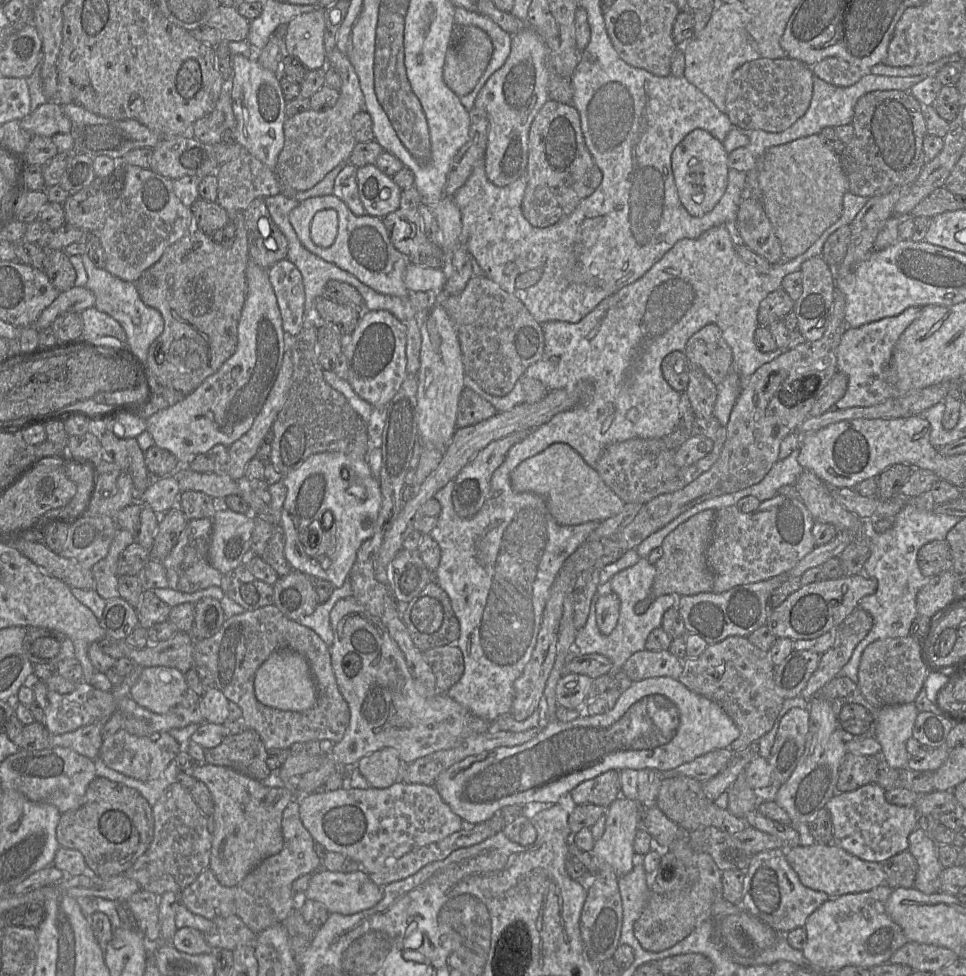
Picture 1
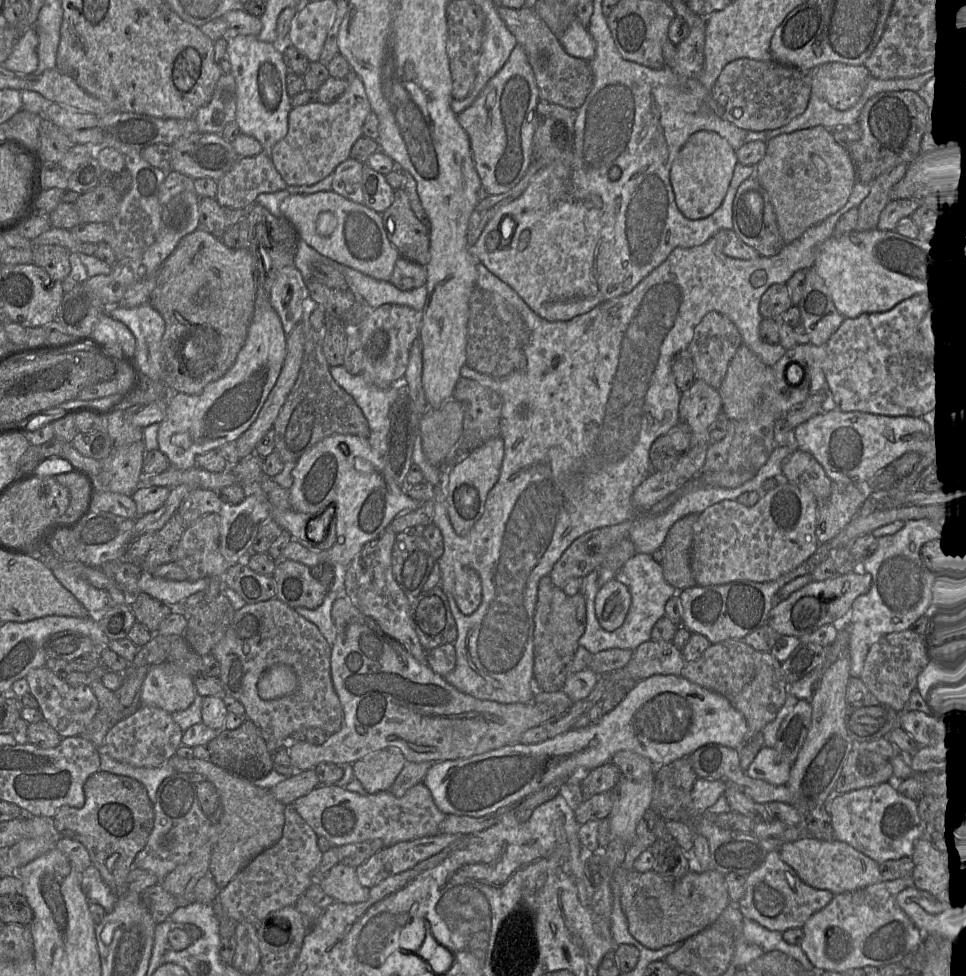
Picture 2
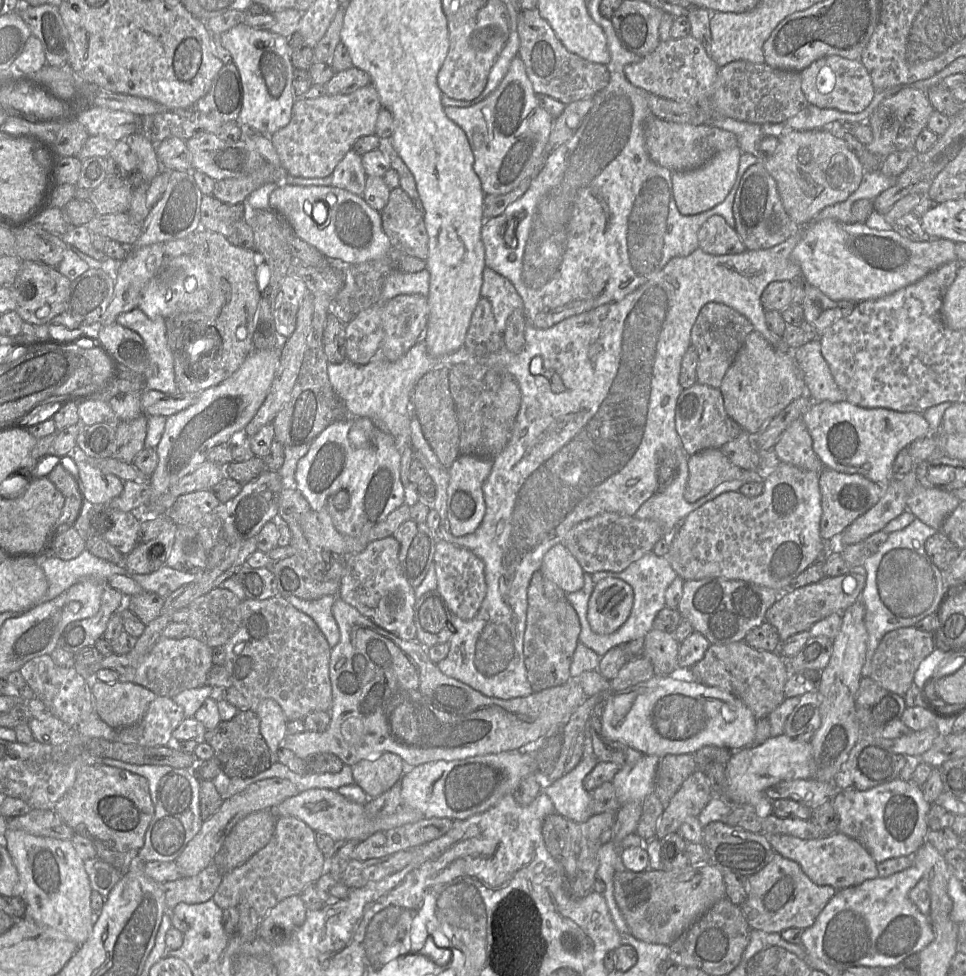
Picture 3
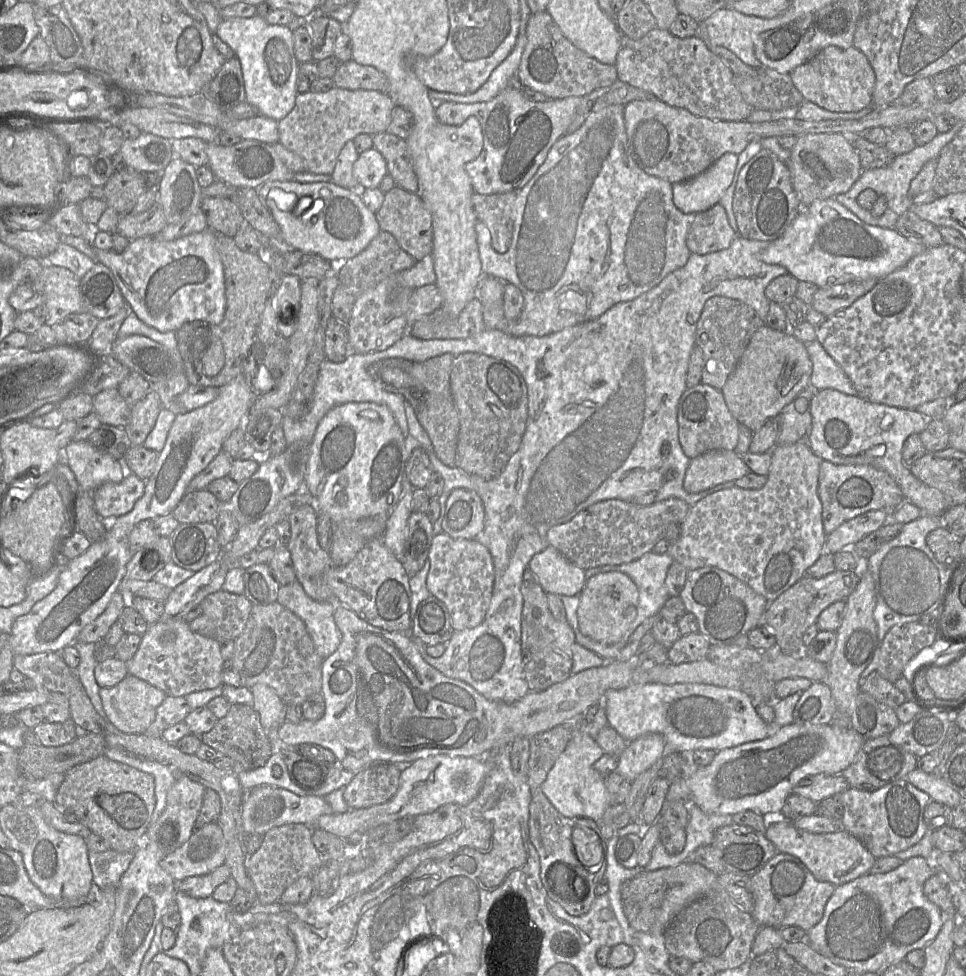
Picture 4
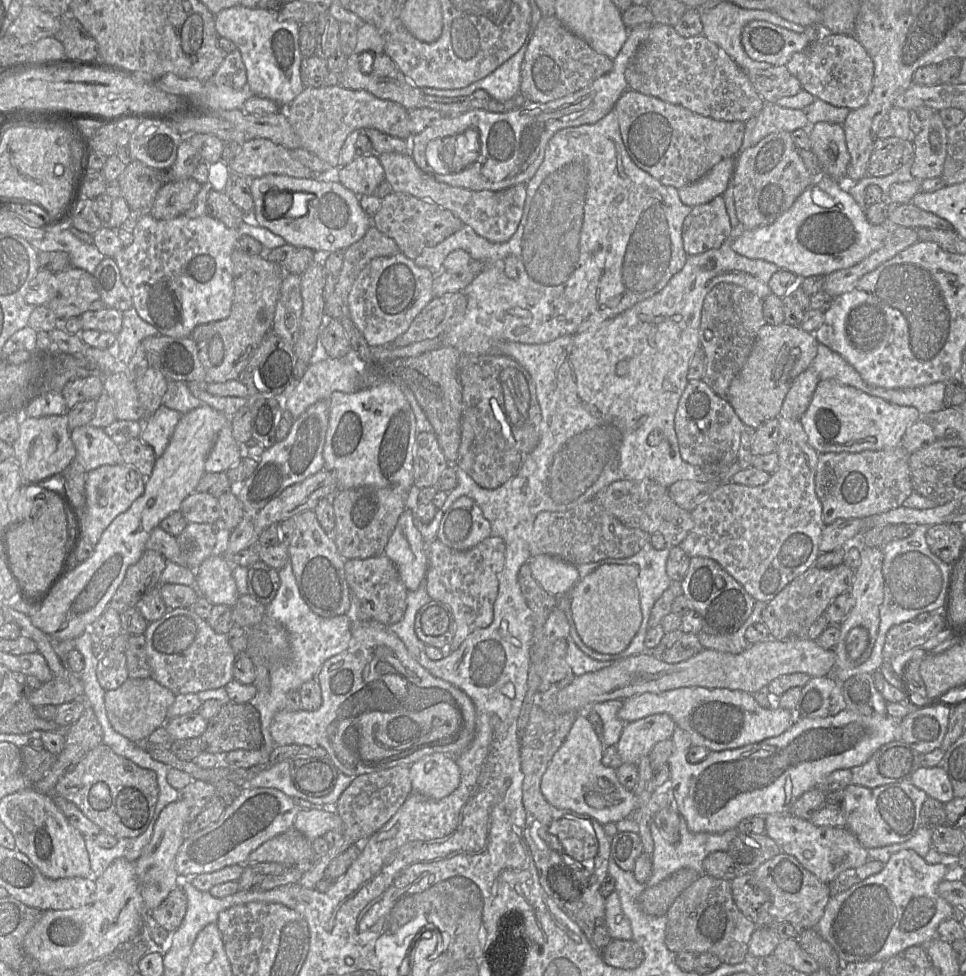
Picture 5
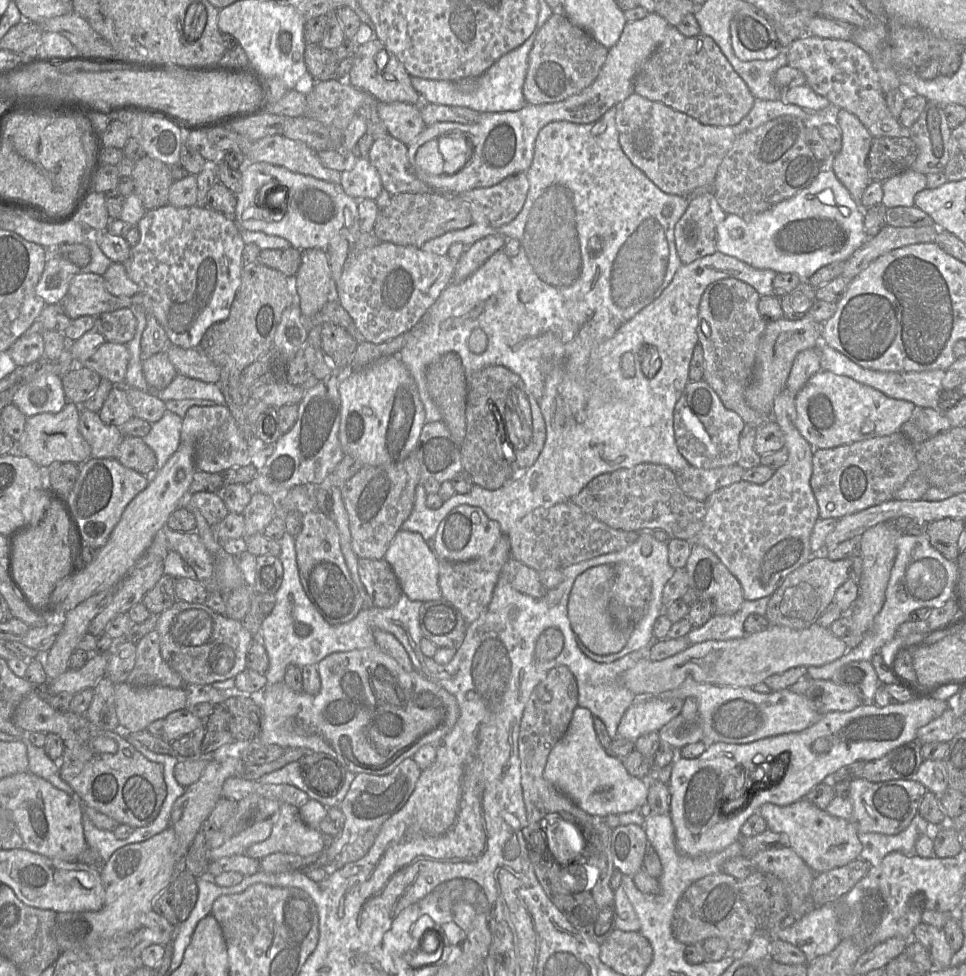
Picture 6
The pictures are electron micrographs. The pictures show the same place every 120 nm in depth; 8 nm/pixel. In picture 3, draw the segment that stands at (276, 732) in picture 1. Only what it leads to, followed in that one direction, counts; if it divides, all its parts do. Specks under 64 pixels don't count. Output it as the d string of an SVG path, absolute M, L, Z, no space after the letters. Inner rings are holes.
M284 597L242 601L239 627L224 644L224 650L223 666L231 678L232 686L249 700L249 710L256 713L256 708L261 700L273 699L282 708L288 722L296 719L304 720L308 714L316 711L330 712L332 688L329 662L332 648L315 621L294 608Z

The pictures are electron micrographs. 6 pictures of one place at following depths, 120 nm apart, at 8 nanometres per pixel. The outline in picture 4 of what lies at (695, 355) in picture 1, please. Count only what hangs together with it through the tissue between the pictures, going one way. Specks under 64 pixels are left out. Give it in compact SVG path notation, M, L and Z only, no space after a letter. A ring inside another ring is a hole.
M724 297L709 298L702 309L696 327L695 344L703 353L703 371L701 383L717 390L722 390L728 377L736 368L752 335L762 326L764 321L745 303Z

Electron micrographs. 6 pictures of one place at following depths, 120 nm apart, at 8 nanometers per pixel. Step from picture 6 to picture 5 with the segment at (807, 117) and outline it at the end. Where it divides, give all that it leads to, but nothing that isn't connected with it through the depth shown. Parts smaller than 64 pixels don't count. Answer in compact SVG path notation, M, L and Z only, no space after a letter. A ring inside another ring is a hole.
M764 103L758 114L745 122L739 153L773 132L793 132L799 128L809 129L809 126L810 123L801 109L784 108L777 103Z

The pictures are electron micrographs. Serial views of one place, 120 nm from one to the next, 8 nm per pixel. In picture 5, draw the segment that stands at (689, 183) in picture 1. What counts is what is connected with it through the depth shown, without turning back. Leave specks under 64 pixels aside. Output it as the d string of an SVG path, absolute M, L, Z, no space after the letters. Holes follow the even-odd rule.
M735 158L722 159L696 182L678 189L681 202L694 207L723 195L734 170Z

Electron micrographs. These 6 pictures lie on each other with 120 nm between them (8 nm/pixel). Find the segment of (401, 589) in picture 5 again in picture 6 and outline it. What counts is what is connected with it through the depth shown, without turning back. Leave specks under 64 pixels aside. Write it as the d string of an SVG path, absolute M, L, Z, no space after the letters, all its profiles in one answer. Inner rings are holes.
M360 558L358 572L374 606L386 609L399 601L402 595L401 586L384 558L380 560Z

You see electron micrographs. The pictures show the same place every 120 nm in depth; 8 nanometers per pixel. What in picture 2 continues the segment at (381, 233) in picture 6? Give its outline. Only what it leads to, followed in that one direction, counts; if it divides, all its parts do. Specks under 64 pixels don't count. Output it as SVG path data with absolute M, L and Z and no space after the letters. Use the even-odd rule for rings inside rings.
M403 188L394 190L393 203L381 216L387 237L399 255L426 266L430 261L428 225L417 218Z

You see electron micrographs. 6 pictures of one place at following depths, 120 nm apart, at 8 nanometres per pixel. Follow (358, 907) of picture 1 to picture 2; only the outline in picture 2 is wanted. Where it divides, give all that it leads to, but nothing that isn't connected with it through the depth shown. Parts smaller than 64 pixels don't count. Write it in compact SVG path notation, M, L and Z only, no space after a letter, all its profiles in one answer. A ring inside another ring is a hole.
M337 863L319 880L323 891L337 902L354 904L369 898L369 889L358 880L356 868Z

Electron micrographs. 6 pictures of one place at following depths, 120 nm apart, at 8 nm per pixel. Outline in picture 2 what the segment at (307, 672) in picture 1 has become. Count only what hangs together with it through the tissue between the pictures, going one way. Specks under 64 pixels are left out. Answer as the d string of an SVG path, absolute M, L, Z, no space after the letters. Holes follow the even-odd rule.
M276 664L261 675L257 690L263 700L273 700L291 694L297 684L297 676L291 667Z

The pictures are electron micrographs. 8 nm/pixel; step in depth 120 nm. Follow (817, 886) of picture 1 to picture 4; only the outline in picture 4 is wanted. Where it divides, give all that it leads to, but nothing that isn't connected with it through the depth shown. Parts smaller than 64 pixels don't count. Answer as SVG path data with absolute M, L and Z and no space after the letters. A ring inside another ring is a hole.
M780 815L769 822L765 836L778 852L800 859L818 881L830 882L835 886L868 874L876 860L859 839L843 829L832 833L811 833L798 829L793 821Z

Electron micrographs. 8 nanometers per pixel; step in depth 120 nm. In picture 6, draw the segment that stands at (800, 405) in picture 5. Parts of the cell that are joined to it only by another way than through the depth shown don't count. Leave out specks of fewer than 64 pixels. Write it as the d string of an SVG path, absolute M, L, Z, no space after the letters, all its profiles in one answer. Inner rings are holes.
M820 347L799 352L791 366L785 389L795 397L808 380L819 371L821 371Z

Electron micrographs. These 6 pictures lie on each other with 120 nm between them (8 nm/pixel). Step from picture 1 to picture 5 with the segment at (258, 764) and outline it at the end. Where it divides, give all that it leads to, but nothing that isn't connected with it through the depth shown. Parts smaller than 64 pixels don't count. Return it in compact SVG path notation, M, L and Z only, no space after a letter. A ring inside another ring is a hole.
M251 702L222 703L218 714L208 720L207 728L200 736L200 741L202 751L208 753L228 753L238 749L258 750L263 745L260 714Z

